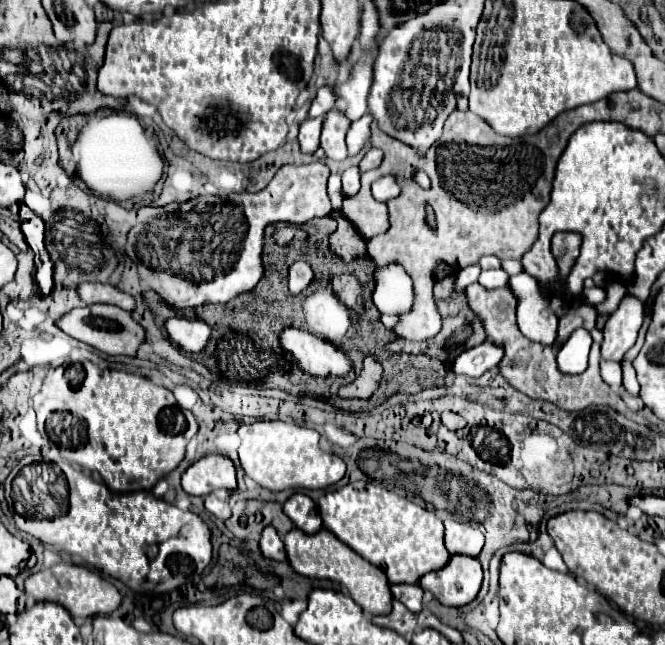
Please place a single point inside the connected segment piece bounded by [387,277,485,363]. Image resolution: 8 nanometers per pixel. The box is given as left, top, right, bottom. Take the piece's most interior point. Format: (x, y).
(461, 330)

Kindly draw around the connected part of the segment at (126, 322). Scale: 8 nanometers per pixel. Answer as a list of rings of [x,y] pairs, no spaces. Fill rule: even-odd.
[[[87,305],[87,307],[71,309],[57,321],[57,327],[63,333],[67,333],[69,337],[87,343],[87,345],[103,351],[105,355],[133,357],[139,343],[143,343],[143,335],[145,335],[143,329],[139,327],[139,323],[131,319],[129,311],[123,311],[119,307],[113,307],[113,305]]]

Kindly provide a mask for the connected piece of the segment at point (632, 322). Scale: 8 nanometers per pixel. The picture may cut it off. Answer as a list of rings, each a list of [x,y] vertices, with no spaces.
[[[625,295],[615,313],[609,315],[603,327],[601,357],[609,361],[621,361],[623,355],[635,345],[639,329],[643,325],[645,303],[635,295]]]

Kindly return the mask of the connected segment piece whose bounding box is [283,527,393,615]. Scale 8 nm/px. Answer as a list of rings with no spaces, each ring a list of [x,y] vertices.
[[[293,527],[285,537],[285,551],[287,551],[287,559],[291,563],[291,567],[303,575],[303,577],[311,577],[311,579],[331,579],[331,581],[339,581],[341,585],[345,585],[353,597],[355,603],[359,603],[363,607],[365,613],[369,615],[383,615],[387,611],[391,611],[391,589],[389,589],[389,581],[383,575],[383,571],[379,571],[375,565],[371,565],[369,561],[365,561],[361,555],[357,555],[355,551],[351,551],[345,543],[341,543],[335,535],[331,535],[331,531],[321,529],[313,535],[307,535],[303,531],[299,531],[297,527]]]

